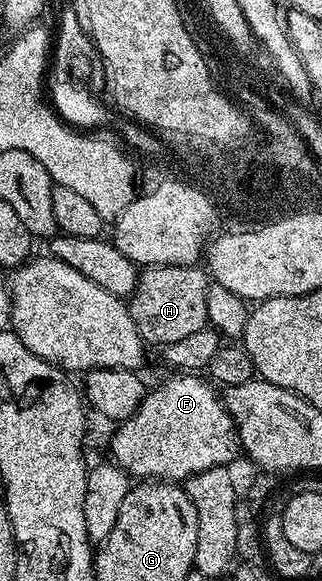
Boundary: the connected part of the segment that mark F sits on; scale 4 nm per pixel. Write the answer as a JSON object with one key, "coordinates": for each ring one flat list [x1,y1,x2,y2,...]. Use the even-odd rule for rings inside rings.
{"coordinates":[[175,373,172,376,172,379,157,384,152,391,150,388,144,394,137,413,122,420,116,426,119,428,111,439,110,458,118,463,128,476,139,481,185,481,190,475,196,475,205,469,227,467,241,455,239,432,235,429,235,423,227,412,220,392,198,374]]}

